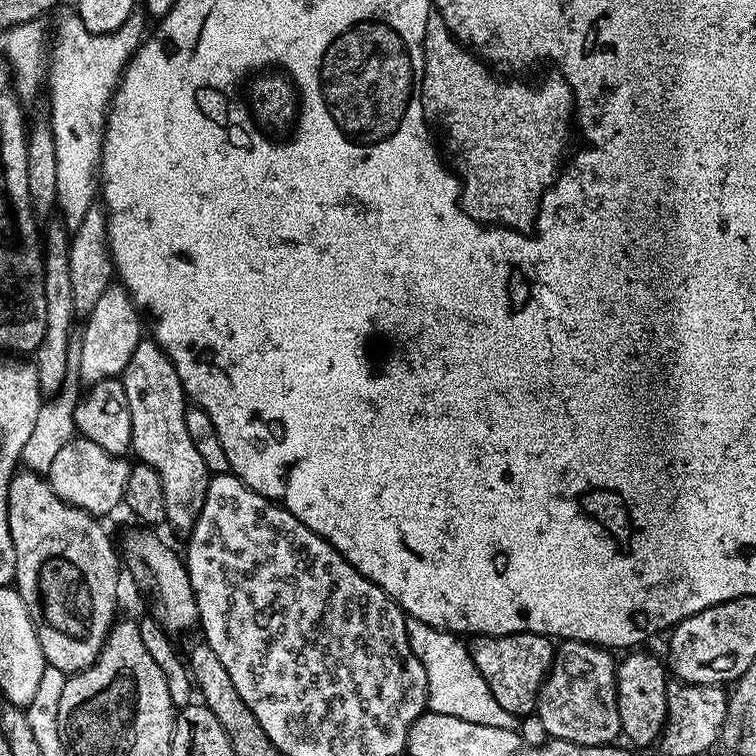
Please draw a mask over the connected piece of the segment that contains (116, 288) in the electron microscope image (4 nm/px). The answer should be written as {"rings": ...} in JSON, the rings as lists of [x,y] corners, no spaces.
{"rings":[[[119,282],[109,284],[108,289],[102,294],[102,298],[98,298],[98,303],[94,306],[94,310],[86,313],[85,320],[88,321],[84,324],[84,333],[80,332],[78,336],[81,344],[80,380],[85,385],[91,386],[99,380],[111,380],[119,377],[130,362],[130,354],[134,354],[134,350],[140,345],[142,339],[142,333],[140,333],[141,313],[128,297],[128,292],[123,284]]]}

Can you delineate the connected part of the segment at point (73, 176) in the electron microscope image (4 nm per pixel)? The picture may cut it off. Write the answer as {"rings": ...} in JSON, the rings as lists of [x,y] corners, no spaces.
{"rings":[[[137,10],[118,30],[94,34],[86,30],[79,16],[69,14],[61,18],[56,28],[56,45],[52,48],[52,65],[48,68],[48,100],[52,103],[50,123],[58,158],[56,203],[62,223],[69,230],[82,226],[82,218],[86,218],[86,210],[90,210],[97,195],[100,147],[104,145],[108,106],[130,54],[145,39],[144,20],[145,13]]]}

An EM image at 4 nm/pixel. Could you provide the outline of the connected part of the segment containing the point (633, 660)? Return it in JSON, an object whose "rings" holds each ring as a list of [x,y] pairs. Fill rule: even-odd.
{"rings":[[[644,650],[629,651],[625,655],[628,657],[624,661],[621,659],[616,666],[616,709],[620,715],[620,730],[625,737],[628,735],[633,740],[631,743],[637,749],[644,748],[647,744],[655,745],[659,741],[660,733],[664,730],[664,718],[668,715],[668,685],[670,683],[665,665],[661,661],[659,664],[654,657],[640,651]]]}

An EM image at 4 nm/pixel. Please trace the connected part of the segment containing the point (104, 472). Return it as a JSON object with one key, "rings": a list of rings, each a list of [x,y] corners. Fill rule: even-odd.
{"rings":[[[73,438],[62,446],[46,473],[48,485],[68,504],[80,508],[97,518],[104,518],[107,512],[118,509],[124,503],[126,478],[130,478],[132,464],[124,456],[115,456],[95,442]]]}

